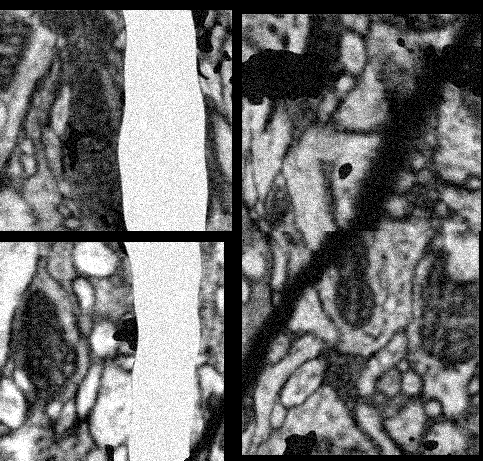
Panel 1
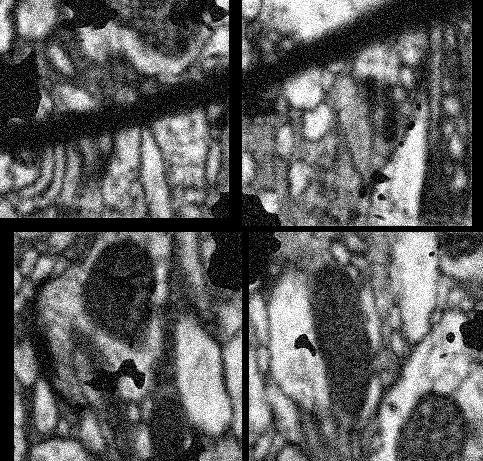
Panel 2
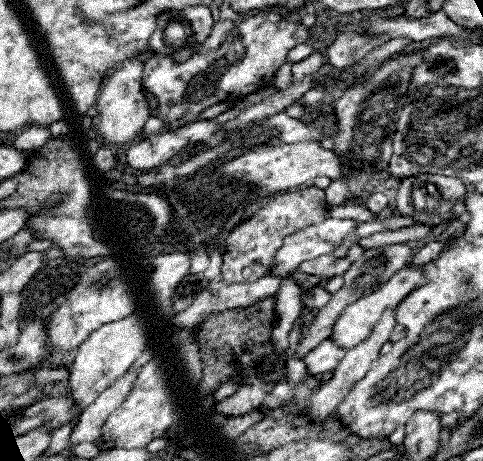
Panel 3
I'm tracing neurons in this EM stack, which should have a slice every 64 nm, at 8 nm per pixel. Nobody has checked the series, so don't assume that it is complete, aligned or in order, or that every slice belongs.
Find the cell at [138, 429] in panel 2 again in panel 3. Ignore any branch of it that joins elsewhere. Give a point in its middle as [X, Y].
[13, 278]

